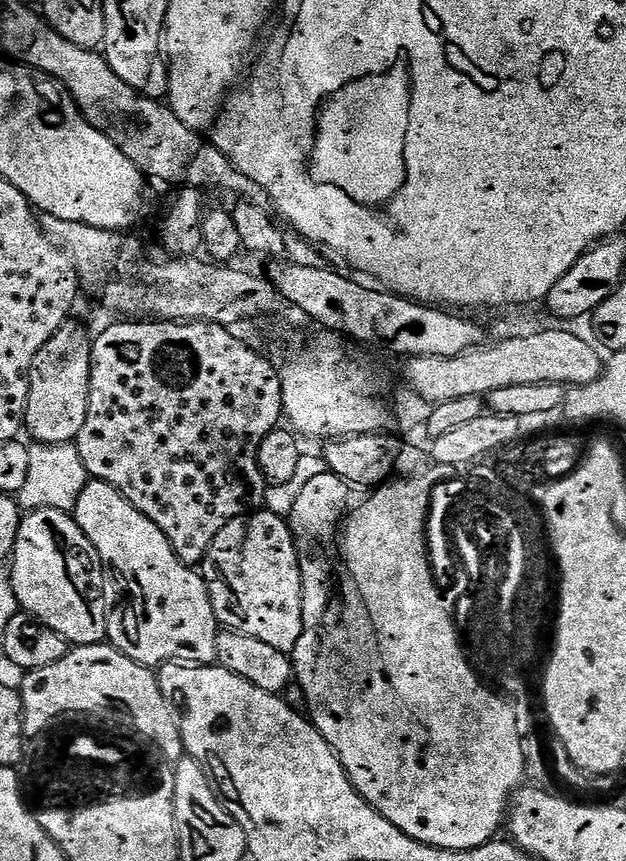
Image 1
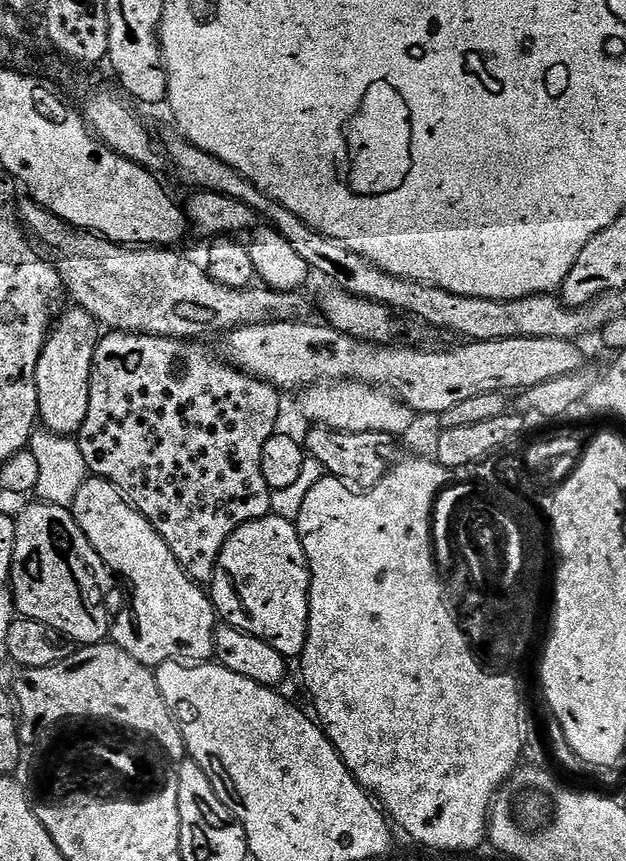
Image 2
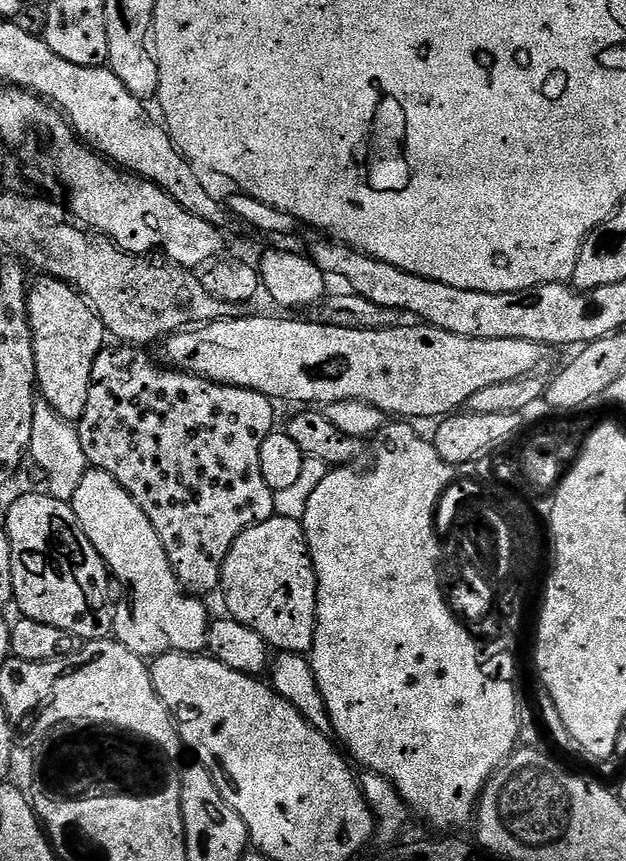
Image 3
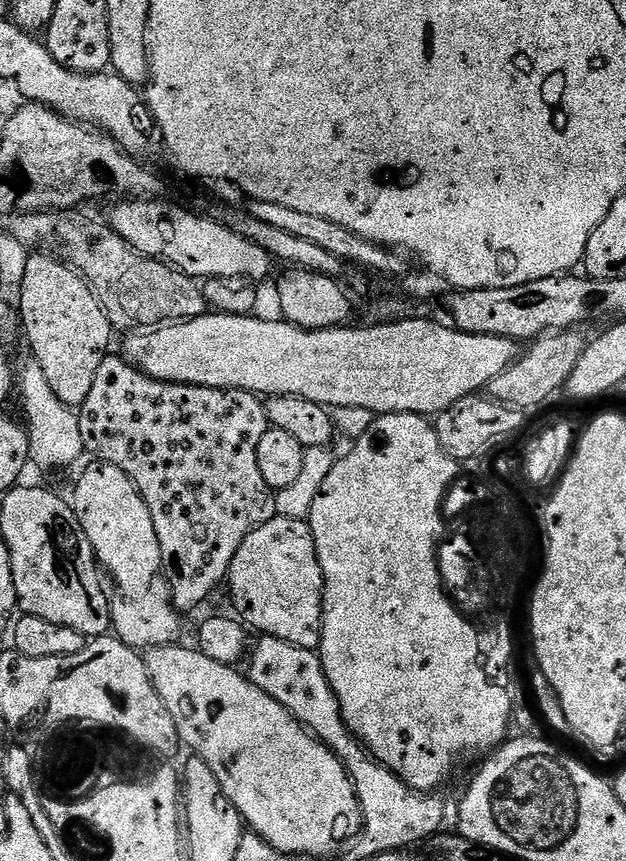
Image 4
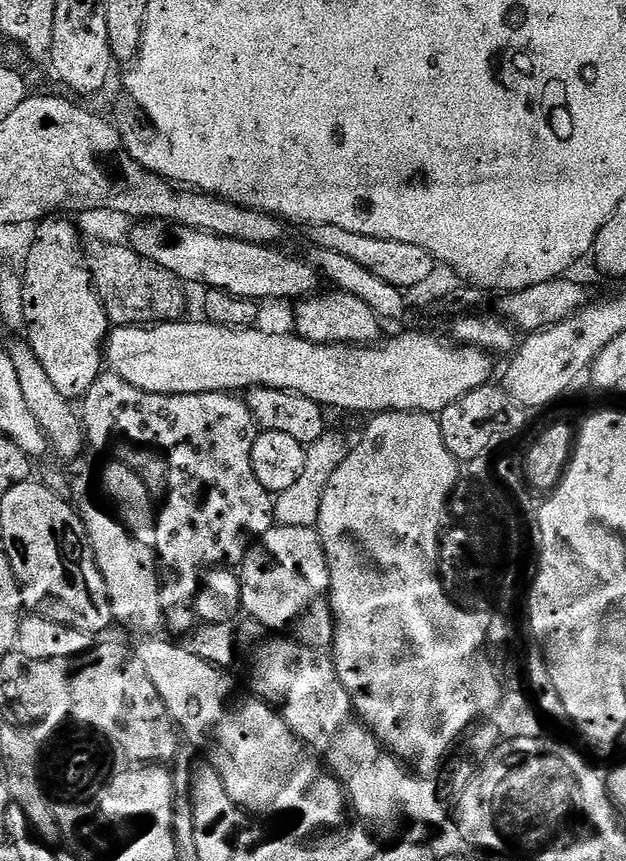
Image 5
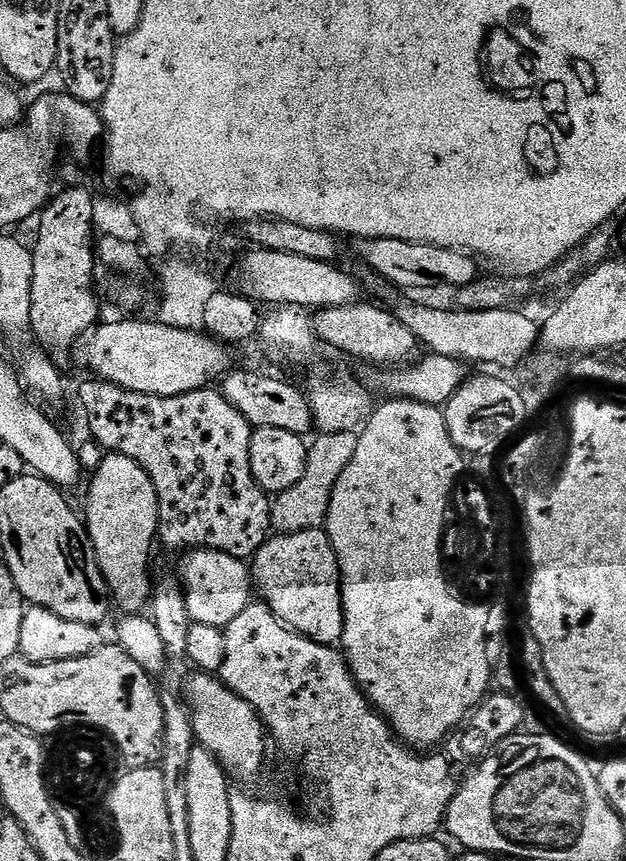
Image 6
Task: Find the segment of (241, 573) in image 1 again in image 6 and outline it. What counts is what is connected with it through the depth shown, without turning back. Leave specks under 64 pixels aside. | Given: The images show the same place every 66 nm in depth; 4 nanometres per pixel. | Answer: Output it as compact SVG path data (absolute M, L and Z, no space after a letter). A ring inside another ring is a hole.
M324 528L273 535L251 557L250 571L259 599L285 626L319 644L336 646L343 641L340 567Z

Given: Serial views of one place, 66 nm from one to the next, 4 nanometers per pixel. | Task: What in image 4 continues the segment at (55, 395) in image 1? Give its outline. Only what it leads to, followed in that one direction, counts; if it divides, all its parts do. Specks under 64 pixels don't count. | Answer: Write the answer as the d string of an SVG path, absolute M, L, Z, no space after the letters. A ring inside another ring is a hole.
M40 250L29 255L26 262L21 304L18 309L20 324L23 335L25 337L28 335L26 344L32 350L34 358L41 364L51 389L64 404L76 410L86 402L86 394L90 394L90 386L94 386L94 378L98 378L98 366L102 366L104 357L109 355L111 348L108 347L112 344L114 329L106 318L98 298L92 293L92 287L80 277L79 272L63 259L55 255L47 256L44 252L47 251Z

